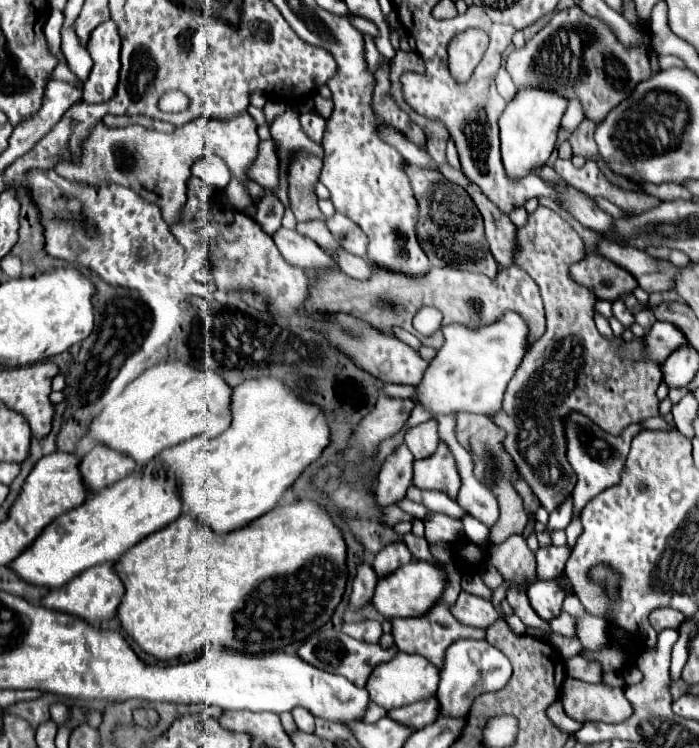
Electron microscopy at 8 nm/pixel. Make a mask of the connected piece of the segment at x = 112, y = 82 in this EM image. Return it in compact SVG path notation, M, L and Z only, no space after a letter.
M107 20L105 24L99 24L89 38L87 46L91 58L93 58L93 70L89 74L89 80L83 88L83 100L91 104L99 104L113 98L113 92L117 88L119 80L119 52L121 52L121 40L117 34L117 24L113 20Z

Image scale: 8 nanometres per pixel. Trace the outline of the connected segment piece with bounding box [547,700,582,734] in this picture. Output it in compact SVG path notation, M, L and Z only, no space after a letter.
M559 700L557 702L553 702L551 706L549 706L549 710L547 710L547 716L563 730L563 732L577 732L579 728L582 727L581 722L577 722L577 720L571 720L565 712L563 712L563 708L561 708L561 704L559 704Z

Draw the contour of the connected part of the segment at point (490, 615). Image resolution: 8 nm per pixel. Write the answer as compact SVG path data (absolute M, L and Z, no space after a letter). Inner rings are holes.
M461 592L457 602L447 608L461 624L477 628L489 628L499 618L499 612L489 600L481 596L469 596L467 592Z

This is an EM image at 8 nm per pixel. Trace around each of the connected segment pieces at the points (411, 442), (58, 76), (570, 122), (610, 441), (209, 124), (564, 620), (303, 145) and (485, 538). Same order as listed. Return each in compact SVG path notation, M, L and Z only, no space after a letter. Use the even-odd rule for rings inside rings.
M429 420L425 424L409 428L405 434L405 444L411 450L411 454L415 456L415 460L429 458L437 450L437 444L439 444L437 422Z
M65 61L59 62L55 72L53 72L53 80L65 80L65 82L73 82L73 84L79 84L77 78L73 76L73 72L67 68Z
M571 100L569 106L567 106L567 112L565 112L563 120L561 120L561 126L563 126L565 130L575 130L575 128L581 124L583 118L585 118L585 114L583 114L581 102L579 102L579 100Z
M573 414L567 422L567 440L569 440L569 462L577 472L577 486L573 490L573 518L581 516L581 510L585 508L585 504L595 498L599 492L617 486L621 482L621 472L625 468L625 460L631 448L631 440L633 436L637 436L641 430L645 430L641 424L631 424L621 436L609 436L607 432L603 432L601 428L597 428L597 424L593 424L587 416L581 414Z
M247 112L227 120L197 118L169 134L137 124L127 128L107 128L97 124L97 128L89 134L89 140L85 140L81 146L81 164L61 164L61 168L55 168L55 172L65 180L89 186L119 184L131 190L139 186L155 196L151 202L161 208L163 220L171 226L187 202L187 181L191 178L191 166L203 156L219 156L229 166L233 180L224 190L229 204L237 210L249 206L251 198L247 196L241 182L245 180L245 164L251 164L253 156L257 156L257 144L257 126Z
M561 614L557 620L551 620L549 624L551 624L553 632L557 632L561 636L569 636L569 638L577 636L577 618L575 616Z
M287 106L287 110L281 116L277 116L275 124L271 126L271 138L275 142L277 154L279 152L291 154L297 150L305 150L309 154L323 158L323 148L313 140L309 140L307 134L303 132L299 124L299 110L295 106Z
M465 516L463 518L463 526L465 526L465 536L467 536L469 542L473 542L477 546L479 544L481 546L489 544L489 528L485 524L481 524L479 520L475 520L473 516Z

